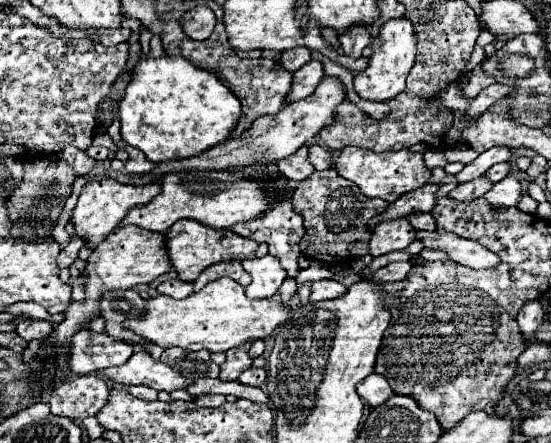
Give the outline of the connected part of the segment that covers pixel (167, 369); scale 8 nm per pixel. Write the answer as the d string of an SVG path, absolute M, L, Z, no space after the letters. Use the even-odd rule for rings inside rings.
M145 350L135 352L123 366L105 370L105 376L119 384L127 384L127 386L143 384L155 390L165 390L165 392L185 390L187 386L193 384L193 380L181 376L171 366L159 360L153 360L151 354Z

